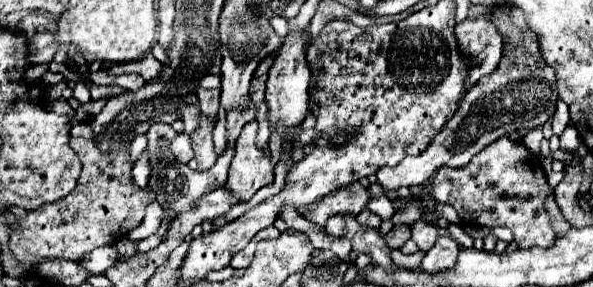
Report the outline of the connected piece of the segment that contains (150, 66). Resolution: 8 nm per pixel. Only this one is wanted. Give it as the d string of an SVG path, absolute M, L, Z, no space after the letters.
M148 54L143 59L128 62L123 64L112 64L107 70L108 73L113 75L122 75L137 73L141 75L146 82L156 79L162 69L162 64L152 55Z

